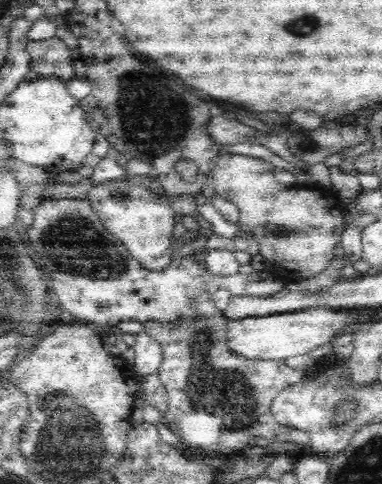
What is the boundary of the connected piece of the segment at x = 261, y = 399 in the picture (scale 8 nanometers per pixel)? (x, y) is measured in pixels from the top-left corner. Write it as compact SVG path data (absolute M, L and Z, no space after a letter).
M208 293L197 300L197 308L199 321L193 327L143 323L143 330L153 336L163 350L157 373L168 393L168 406L162 422L174 430L186 414L206 412L220 418L223 434L211 452L223 457L268 446L271 442L291 441L305 450L309 444L308 433L277 424L270 414L270 404L280 392L300 383L307 373L291 368L284 361L250 359L236 354L227 343L230 320L214 306Z

